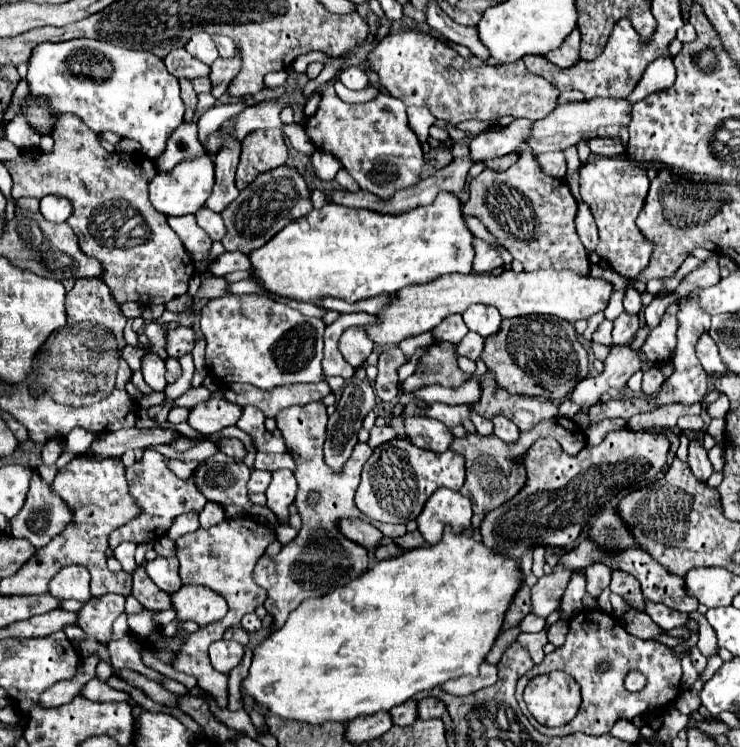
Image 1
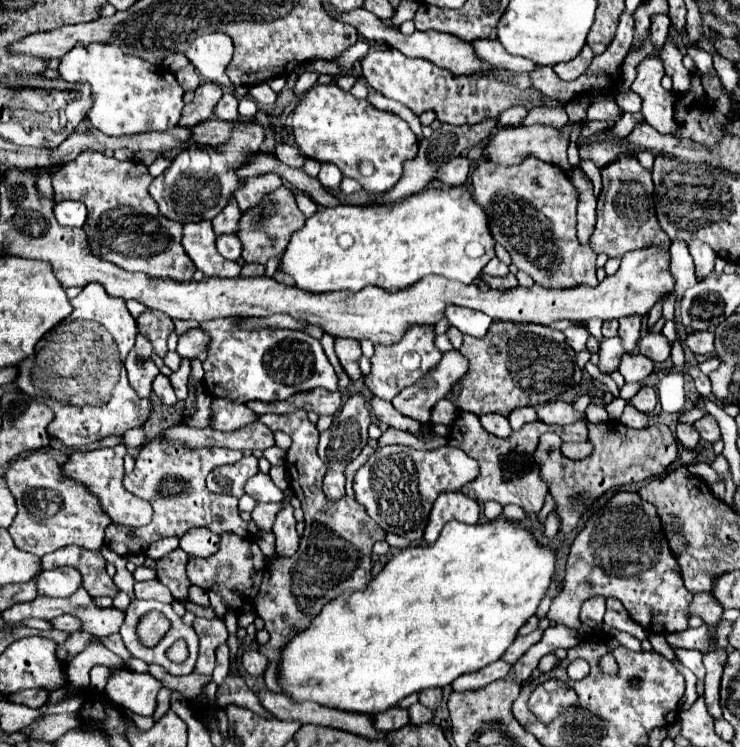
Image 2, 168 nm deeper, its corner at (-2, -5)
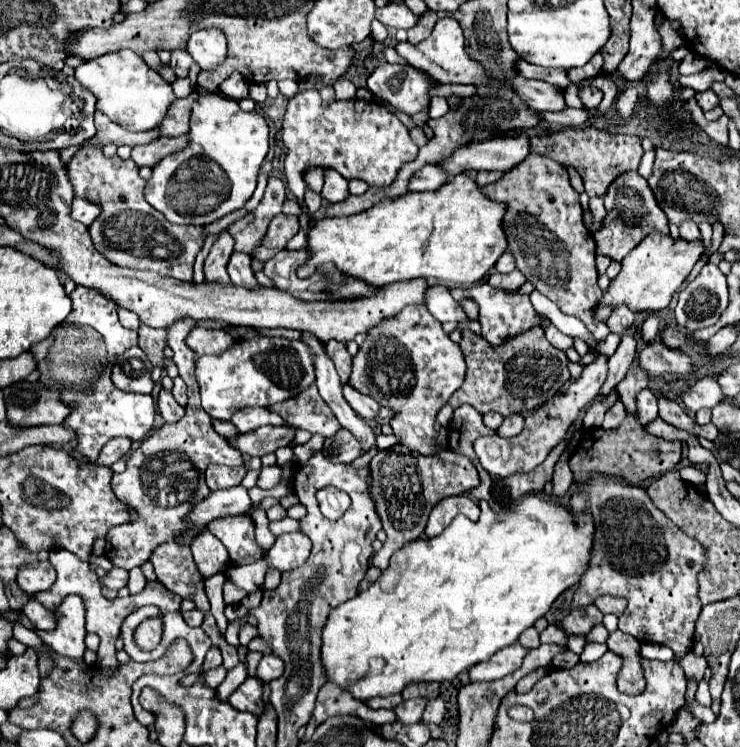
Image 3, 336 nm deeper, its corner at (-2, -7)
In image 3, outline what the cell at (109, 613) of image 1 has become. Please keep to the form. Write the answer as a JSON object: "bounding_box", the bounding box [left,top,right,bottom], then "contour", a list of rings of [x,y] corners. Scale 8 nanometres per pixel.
{"bounding_box":[22,599,56,631],"contour":[[[30,599],[30,601],[24,605],[22,611],[26,613],[26,617],[28,617],[38,629],[46,629],[46,631],[50,631],[50,629],[56,625],[56,621],[54,621],[54,613],[52,613],[50,609],[42,607],[38,601],[32,601],[32,599]]]}

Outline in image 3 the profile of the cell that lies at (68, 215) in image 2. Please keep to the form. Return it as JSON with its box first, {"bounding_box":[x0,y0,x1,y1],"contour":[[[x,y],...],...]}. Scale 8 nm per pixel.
{"bounding_box":[72,197,100,225],"contour":[[[76,197],[74,203],[72,203],[72,217],[76,217],[76,221],[84,223],[84,225],[92,225],[92,221],[100,215],[100,205],[88,201],[88,199],[82,199],[82,197]]]}

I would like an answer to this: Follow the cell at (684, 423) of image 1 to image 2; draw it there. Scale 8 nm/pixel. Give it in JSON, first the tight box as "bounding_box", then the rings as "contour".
{"bounding_box":[694,415,720,443],"contour":[[[704,415],[702,419],[698,419],[694,423],[694,427],[700,433],[700,437],[710,441],[710,443],[716,443],[720,439],[720,429],[718,429],[718,423],[716,423],[716,419],[712,415]]]}

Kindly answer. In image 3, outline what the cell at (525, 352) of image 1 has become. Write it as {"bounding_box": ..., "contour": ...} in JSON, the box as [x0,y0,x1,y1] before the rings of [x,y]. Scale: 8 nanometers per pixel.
{"bounding_box":[448,327,570,417],"contour":[[[532,327],[528,333],[522,333],[520,337],[514,337],[496,349],[492,349],[480,335],[464,329],[460,349],[468,369],[464,385],[448,401],[454,409],[468,403],[480,413],[496,411],[504,417],[520,411],[534,411],[562,391],[570,381],[566,353],[554,349],[546,341],[542,327]]]}

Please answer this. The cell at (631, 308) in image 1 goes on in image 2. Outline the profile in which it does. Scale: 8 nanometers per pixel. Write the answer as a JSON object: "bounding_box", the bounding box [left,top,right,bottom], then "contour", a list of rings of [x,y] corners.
{"bounding_box":[618,315,642,353],"contour":[[[628,315],[628,317],[620,319],[618,335],[624,341],[626,353],[636,351],[636,345],[638,345],[638,339],[640,339],[640,325],[642,325],[642,317],[640,315]]]}

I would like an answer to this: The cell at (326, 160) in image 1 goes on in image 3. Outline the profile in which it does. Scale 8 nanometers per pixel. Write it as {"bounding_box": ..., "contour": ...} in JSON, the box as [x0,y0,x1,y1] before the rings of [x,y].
{"bounding_box":[322,169,348,203],"contour":[[[326,169],[324,171],[324,189],[322,189],[322,197],[328,203],[338,203],[344,201],[348,197],[348,181],[344,177],[340,177],[340,173]]]}

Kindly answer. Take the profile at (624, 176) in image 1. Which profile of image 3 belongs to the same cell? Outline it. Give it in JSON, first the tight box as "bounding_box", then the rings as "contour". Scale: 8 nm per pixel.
{"bounding_box":[594,171,668,261],"contour":[[[636,171],[622,173],[604,195],[606,217],[602,221],[602,229],[594,233],[596,253],[604,253],[614,261],[622,261],[650,231],[664,231],[668,233],[668,219],[664,211],[658,207],[648,181],[642,179]]]}

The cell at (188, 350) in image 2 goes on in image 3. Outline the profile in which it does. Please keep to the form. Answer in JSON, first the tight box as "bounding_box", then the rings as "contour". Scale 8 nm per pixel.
{"bounding_box":[186,327,234,355],"contour":[[[194,327],[186,337],[186,343],[196,355],[220,355],[224,349],[234,345],[234,337],[226,329]]]}

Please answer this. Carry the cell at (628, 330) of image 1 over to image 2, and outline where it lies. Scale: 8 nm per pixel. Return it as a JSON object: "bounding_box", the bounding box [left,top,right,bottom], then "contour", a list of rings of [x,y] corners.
{"bounding_box":[600,337,624,373],"contour":[[[612,337],[600,343],[600,371],[602,373],[610,373],[614,369],[618,369],[620,357],[624,355],[624,345],[620,343],[620,337]]]}

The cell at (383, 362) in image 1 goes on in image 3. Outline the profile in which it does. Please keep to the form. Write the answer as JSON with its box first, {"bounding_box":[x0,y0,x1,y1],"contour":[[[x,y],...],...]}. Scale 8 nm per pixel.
{"bounding_box":[348,305,466,455],"contour":[[[408,305],[396,317],[388,317],[388,321],[380,321],[376,329],[368,331],[358,353],[352,357],[352,375],[348,383],[360,393],[376,399],[382,407],[390,407],[394,411],[390,425],[402,445],[422,455],[434,455],[436,451],[440,451],[434,441],[436,413],[448,403],[450,395],[464,383],[464,373],[466,363],[460,345],[450,341],[450,337],[442,331],[442,323],[436,321],[424,305]]]}

